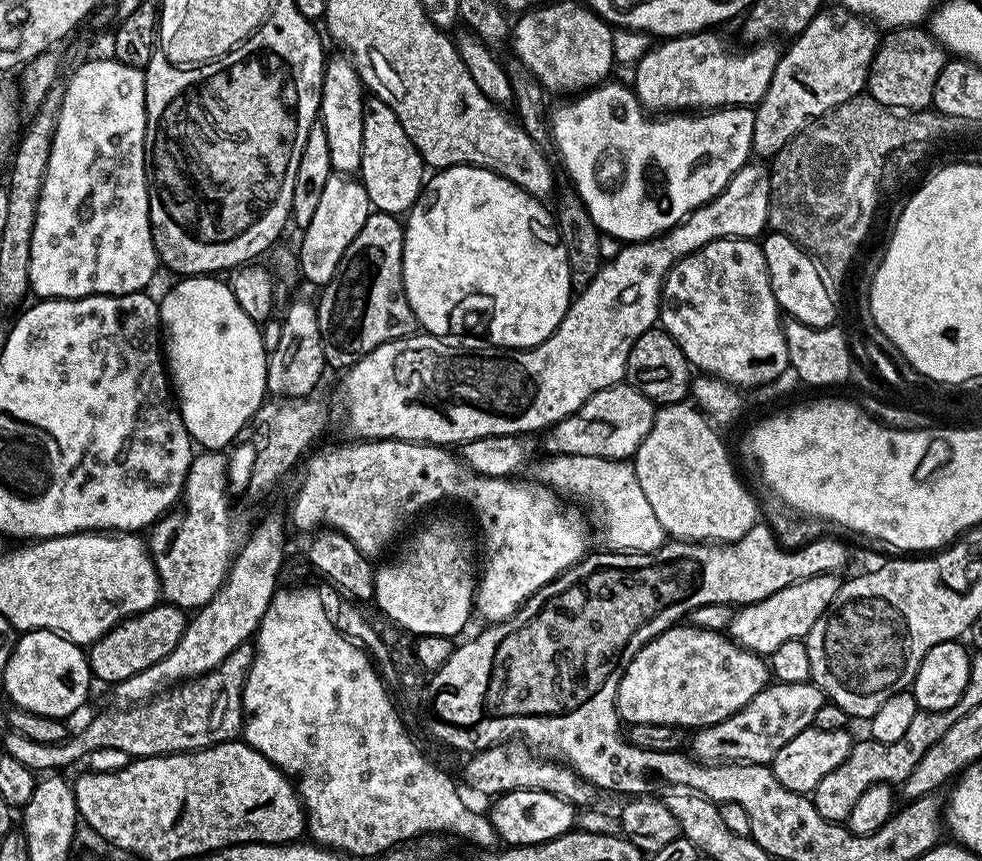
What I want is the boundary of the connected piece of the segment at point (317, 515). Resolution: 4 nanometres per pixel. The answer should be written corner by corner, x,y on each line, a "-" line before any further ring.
362,440
348,443
352,444
340,444
337,448
324,448
321,452
313,451
311,455
307,457
307,460
309,459
308,473
301,478
300,489
296,492
296,501
292,504
293,522
296,523
302,531
309,531
308,533
319,529
321,526
328,530
340,532
344,536
348,536
350,542
354,542
354,546
358,546
358,550
363,556
377,558
376,556
383,554
384,547
386,547
387,544
419,514
419,512
426,511
431,504
440,504
443,500
457,500
458,503
465,504
465,506
476,515
476,520
480,523
480,532
484,535
484,576
482,572
476,586
474,608
478,613
478,616
481,616
484,620
488,620
484,622
487,622
489,625
501,624
503,620
508,620
534,593
538,591
538,589
542,586
546,586
554,578
558,578
567,568
575,566
578,561
584,559
586,553
589,551
587,522
584,521
574,509
563,508
563,506
560,505
560,503
562,503
561,497
546,484
539,482
519,484
519,479
516,478
480,476
474,470
467,468
467,466
464,465
464,461
460,459
455,451
449,450
447,447
439,444
422,444
411,440

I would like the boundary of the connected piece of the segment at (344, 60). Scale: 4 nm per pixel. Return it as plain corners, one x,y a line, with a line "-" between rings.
329,55
324,66
324,81
320,91
318,123
326,130
330,142
330,162
336,174
356,174
362,162
362,122
366,89
356,73
356,65
347,55

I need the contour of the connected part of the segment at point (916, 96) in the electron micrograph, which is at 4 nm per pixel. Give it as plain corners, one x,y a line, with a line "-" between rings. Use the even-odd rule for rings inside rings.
924,26
893,28
885,31
880,45
870,62
867,95
875,98
883,108
920,114
932,108
934,82
942,74
946,63
946,50

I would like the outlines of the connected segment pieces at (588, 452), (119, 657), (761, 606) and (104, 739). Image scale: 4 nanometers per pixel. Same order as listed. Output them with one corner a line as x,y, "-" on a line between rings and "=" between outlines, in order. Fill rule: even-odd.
621,382
606,390
598,390
578,411
553,424
543,437
544,444
552,454
627,461
635,457
638,446
642,446
646,434
650,434
657,411
657,405
646,398
646,394
=
167,602
157,603
156,607
138,616
121,620
87,649
88,665
92,668
93,677
97,681
105,680
109,686
115,686
126,678
134,678
134,674
142,674
142,670
154,666
154,662
162,662
162,658
166,658
166,654
178,646
188,621
185,609
=
830,572
818,574
786,586
778,590
778,594
770,594
770,598
743,605
733,615
730,625
731,639
748,652
765,658
771,657
772,652
782,646
782,642
804,640
807,637
814,622
818,622
830,602
834,602
841,583
839,575
=
251,643
238,646
238,650
230,653
213,672
196,676
192,680
185,680
169,688
168,691
160,693
159,696
153,696
151,700
131,706
120,706
117,712
100,712
92,721
89,719
83,725
85,728
77,736
75,733
63,744
30,742
30,738
25,738
22,734
11,730
5,731
3,755
22,762
31,772
48,774
53,770
64,770
60,768
74,763
75,760
83,761
90,753
98,750
122,750
129,758
169,756
175,752
197,752
227,740
235,740
241,735
244,727
244,683
255,653
255,647

